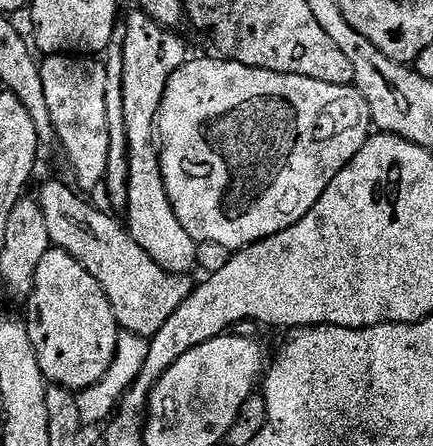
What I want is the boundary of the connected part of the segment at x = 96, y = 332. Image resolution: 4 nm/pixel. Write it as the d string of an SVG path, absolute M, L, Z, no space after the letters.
M52 247L40 259L40 267L36 267L34 290L25 302L24 320L28 327L28 335L32 339L32 347L36 347L36 359L40 359L40 371L44 371L47 382L62 385L65 389L81 391L93 387L104 378L112 366L116 355L117 337L120 323L116 315L112 315L112 303L108 303L108 295L104 295L104 287L72 259L63 249Z

